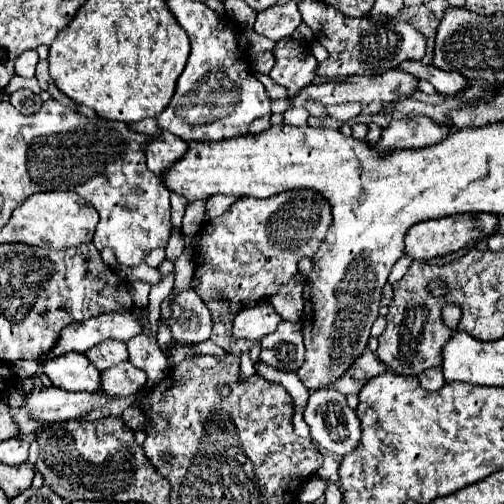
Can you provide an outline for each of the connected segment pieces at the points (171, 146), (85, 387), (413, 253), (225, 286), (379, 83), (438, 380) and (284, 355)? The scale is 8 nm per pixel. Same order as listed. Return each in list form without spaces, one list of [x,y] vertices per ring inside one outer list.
[[[161,132],[157,136],[151,136],[151,142],[143,148],[147,156],[147,168],[161,176],[173,162],[183,158],[183,150],[187,150],[187,142],[181,138],[175,138],[173,134]]]
[[[67,352],[43,364],[45,376],[61,390],[67,392],[95,392],[101,384],[101,372],[91,366],[85,354]]]
[[[463,214],[463,216],[445,216],[437,220],[425,220],[411,226],[411,230],[407,230],[405,256],[413,260],[431,260],[447,252],[457,252],[465,248],[469,242],[491,236],[495,232],[495,226],[497,226],[495,214]]]
[[[287,190],[269,198],[239,198],[231,204],[231,208],[221,214],[219,218],[203,224],[201,248],[197,250],[197,270],[195,276],[199,278],[199,286],[195,292],[207,302],[213,320],[233,320],[233,316],[245,308],[253,306],[261,300],[273,296],[279,288],[283,288],[295,274],[297,262],[303,256],[313,256],[319,244],[325,238],[325,232],[331,226],[331,204],[315,190]]]
[[[389,70],[383,76],[351,76],[347,80],[331,80],[331,82],[323,82],[323,84],[311,84],[307,88],[303,88],[297,98],[291,100],[291,106],[303,106],[309,100],[315,100],[323,106],[329,104],[339,104],[339,102],[361,102],[361,104],[369,104],[369,102],[397,102],[401,96],[413,96],[413,92],[419,88],[419,78],[405,72],[405,70]]]
[[[431,368],[431,370],[425,370],[423,374],[419,374],[419,382],[425,390],[429,392],[435,392],[435,390],[441,390],[445,386],[445,378],[441,374],[441,368]]]
[[[281,322],[275,332],[261,338],[261,360],[283,372],[297,372],[303,364],[303,334],[299,322]]]

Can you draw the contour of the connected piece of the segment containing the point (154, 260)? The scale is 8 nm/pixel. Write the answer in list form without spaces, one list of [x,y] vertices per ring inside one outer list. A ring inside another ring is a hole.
[[[155,248],[155,250],[149,250],[147,252],[147,258],[143,258],[145,264],[153,266],[153,268],[159,268],[159,264],[165,260],[165,250],[163,248]]]

